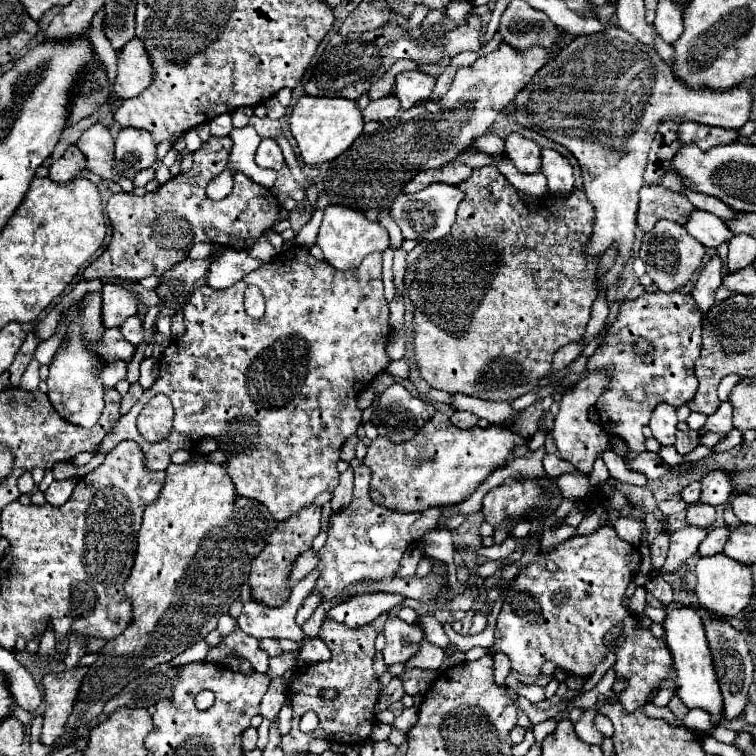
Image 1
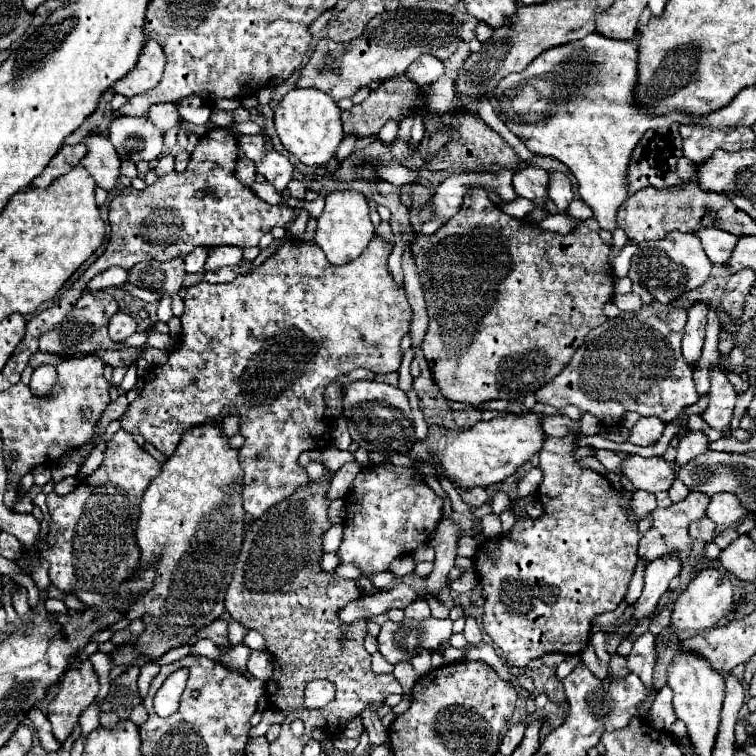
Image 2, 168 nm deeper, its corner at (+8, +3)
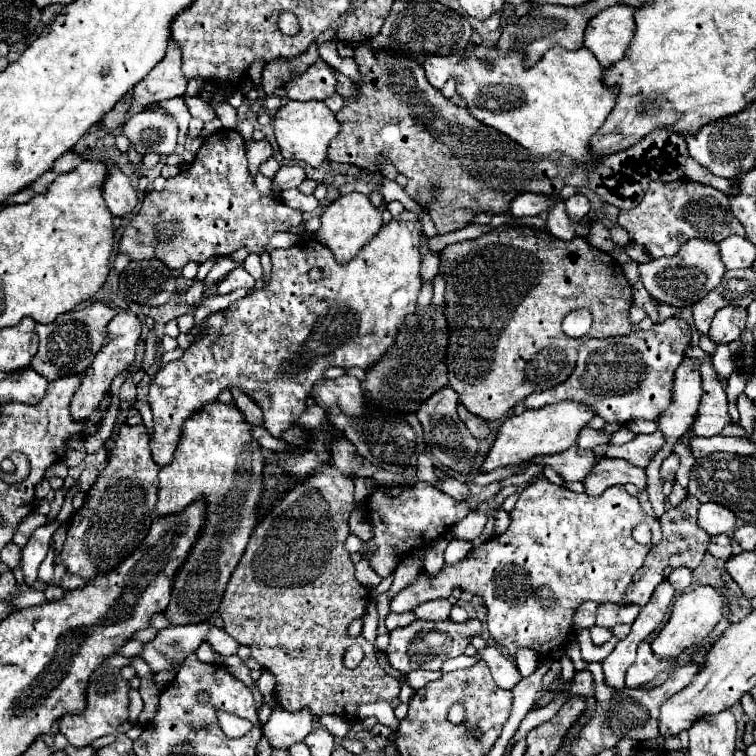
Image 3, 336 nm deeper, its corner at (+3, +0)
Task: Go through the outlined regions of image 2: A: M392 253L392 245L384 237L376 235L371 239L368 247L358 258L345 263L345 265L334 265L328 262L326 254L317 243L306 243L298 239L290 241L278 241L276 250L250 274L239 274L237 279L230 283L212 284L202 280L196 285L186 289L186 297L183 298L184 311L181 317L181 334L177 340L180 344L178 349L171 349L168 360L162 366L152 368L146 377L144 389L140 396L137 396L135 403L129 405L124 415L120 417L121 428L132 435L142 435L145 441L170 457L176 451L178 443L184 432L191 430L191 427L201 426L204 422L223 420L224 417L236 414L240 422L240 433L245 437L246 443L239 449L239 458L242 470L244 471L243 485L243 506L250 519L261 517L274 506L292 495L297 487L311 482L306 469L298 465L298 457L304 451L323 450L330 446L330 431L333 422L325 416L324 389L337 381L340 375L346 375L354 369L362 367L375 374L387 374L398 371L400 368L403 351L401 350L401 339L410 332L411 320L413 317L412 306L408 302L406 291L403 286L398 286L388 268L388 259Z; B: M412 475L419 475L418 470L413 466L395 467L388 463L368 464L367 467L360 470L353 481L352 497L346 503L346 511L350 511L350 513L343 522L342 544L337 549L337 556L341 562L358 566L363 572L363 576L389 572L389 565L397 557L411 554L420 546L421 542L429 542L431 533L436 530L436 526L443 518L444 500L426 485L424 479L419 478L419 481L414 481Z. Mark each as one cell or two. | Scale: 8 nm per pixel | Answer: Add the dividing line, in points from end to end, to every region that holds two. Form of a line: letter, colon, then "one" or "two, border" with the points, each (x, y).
A: one
B: one

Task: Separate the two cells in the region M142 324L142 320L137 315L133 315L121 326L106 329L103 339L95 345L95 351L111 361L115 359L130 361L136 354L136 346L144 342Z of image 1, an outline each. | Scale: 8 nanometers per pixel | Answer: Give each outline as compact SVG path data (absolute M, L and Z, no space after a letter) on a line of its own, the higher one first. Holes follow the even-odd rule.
M133 315L127 318L119 327L128 342L140 345L144 342L144 326L142 324L142 320L137 315Z
M112 327L106 329L103 339L95 345L94 349L111 361L115 359L130 361L136 354L136 346L135 343L130 343L124 338L120 327Z

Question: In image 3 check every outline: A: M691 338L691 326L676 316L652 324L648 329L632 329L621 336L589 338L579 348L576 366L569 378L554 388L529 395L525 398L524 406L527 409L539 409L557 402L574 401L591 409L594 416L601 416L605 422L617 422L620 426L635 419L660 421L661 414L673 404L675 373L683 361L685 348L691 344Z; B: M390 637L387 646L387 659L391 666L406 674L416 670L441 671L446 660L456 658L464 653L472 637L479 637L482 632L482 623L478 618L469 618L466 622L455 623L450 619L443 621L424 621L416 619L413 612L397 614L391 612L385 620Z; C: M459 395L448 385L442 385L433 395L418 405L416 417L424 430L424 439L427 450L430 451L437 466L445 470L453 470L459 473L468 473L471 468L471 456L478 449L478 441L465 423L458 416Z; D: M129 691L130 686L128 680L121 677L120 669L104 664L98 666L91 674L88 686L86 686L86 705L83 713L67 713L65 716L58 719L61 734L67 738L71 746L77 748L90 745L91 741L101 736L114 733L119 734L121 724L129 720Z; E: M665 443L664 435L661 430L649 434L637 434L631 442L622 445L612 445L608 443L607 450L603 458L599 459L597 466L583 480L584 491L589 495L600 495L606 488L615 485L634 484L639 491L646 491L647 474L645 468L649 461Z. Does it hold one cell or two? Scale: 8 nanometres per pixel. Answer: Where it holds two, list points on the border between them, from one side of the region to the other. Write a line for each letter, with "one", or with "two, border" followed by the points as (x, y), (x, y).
A: one
B: two, border (416, 619), (404, 626), (395, 627), (389, 632)
C: one
D: one
E: two, border (603, 457), (621, 457), (644, 468)

